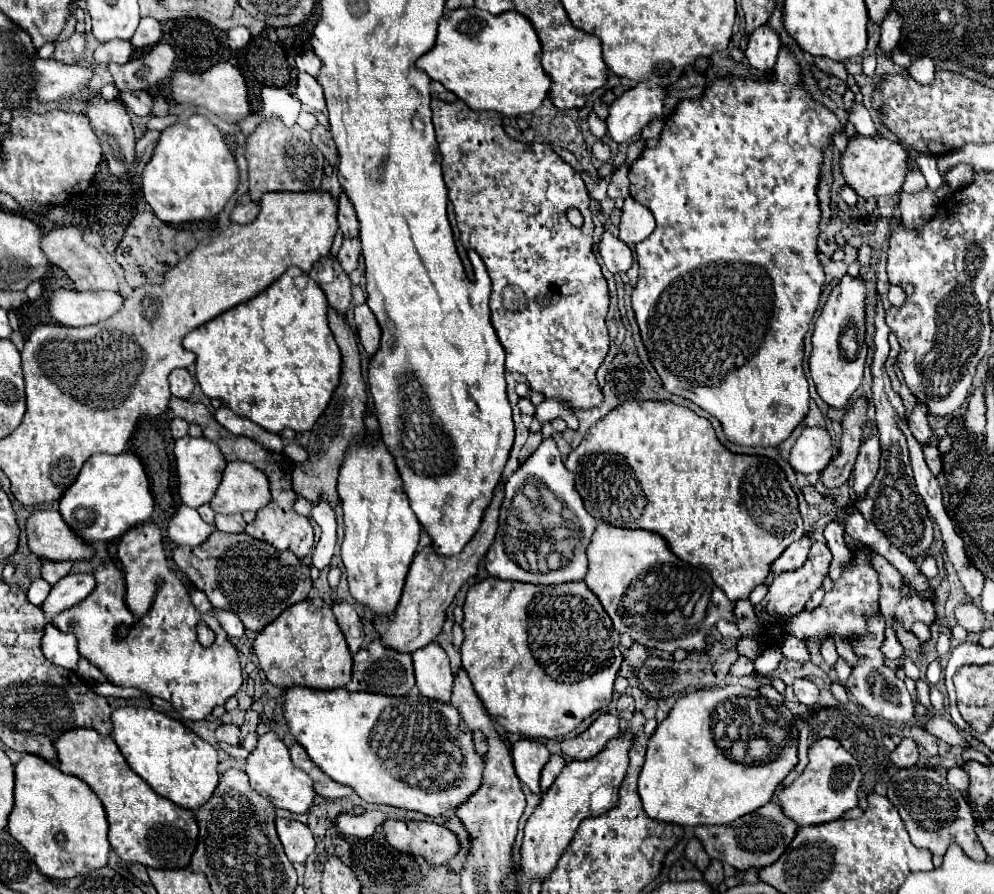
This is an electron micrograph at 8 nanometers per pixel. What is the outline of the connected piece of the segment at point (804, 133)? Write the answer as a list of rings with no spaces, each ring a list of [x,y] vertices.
[[[782,46],[770,78],[752,80],[726,76],[708,80],[700,98],[684,98],[676,104],[674,112],[664,120],[664,128],[656,148],[642,150],[640,158],[630,166],[630,196],[644,204],[656,218],[656,230],[636,246],[638,256],[638,284],[632,290],[632,308],[642,332],[642,342],[650,354],[650,362],[662,378],[668,392],[692,400],[702,410],[720,420],[724,434],[730,442],[740,446],[778,446],[808,414],[808,382],[802,370],[804,334],[814,318],[824,284],[824,270],[818,260],[818,234],[820,234],[820,202],[818,184],[824,166],[824,150],[832,144],[832,136],[842,130],[840,120],[824,104],[812,98],[802,86],[802,68],[794,52]]]

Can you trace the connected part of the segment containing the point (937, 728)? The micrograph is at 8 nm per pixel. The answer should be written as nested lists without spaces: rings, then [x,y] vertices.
[[[934,716],[932,720],[926,722],[926,730],[936,736],[936,738],[942,738],[944,742],[948,742],[950,746],[956,746],[956,748],[972,748],[970,742],[956,730],[956,726],[952,722],[948,722],[946,718],[942,716]]]

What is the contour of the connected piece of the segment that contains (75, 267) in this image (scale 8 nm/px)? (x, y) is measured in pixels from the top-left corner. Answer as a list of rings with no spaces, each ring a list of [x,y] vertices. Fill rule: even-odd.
[[[72,226],[48,232],[44,236],[42,250],[52,264],[62,268],[70,276],[76,290],[118,290],[120,288],[120,282],[118,282],[118,276],[116,276],[114,268],[106,262],[106,258],[98,252],[98,248],[84,242],[82,234]]]

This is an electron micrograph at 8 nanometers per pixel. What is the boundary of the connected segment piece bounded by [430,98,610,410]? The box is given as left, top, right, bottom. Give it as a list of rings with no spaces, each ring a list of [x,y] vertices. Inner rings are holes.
[[[432,100],[430,102],[432,108],[432,122],[436,128],[436,140],[438,140],[438,148],[442,154],[442,168],[444,168],[444,182],[448,186],[448,196],[454,204],[454,212],[456,212],[456,222],[458,222],[458,230],[460,230],[460,242],[466,250],[476,250],[478,256],[484,260],[488,274],[492,278],[492,296],[490,296],[490,312],[492,312],[492,326],[498,334],[500,344],[506,350],[506,370],[512,372],[520,372],[526,376],[530,390],[532,392],[540,392],[544,396],[544,400],[558,400],[568,404],[574,410],[590,410],[594,406],[598,406],[602,402],[602,392],[598,388],[596,382],[596,370],[602,364],[602,360],[608,354],[608,328],[606,328],[606,314],[608,314],[608,304],[610,304],[610,296],[608,296],[608,284],[606,278],[600,272],[600,264],[596,262],[596,256],[592,252],[592,244],[594,244],[594,224],[592,224],[592,212],[590,212],[590,198],[588,198],[588,190],[586,184],[582,180],[582,176],[568,164],[564,162],[548,144],[538,142],[523,143],[512,139],[502,128],[502,116],[496,112],[474,112],[470,108],[466,108],[466,104],[462,104],[462,100],[456,102],[444,102],[444,100]],[[568,206],[576,206],[582,216],[584,216],[584,226],[576,228],[566,220],[566,210]],[[506,288],[516,288],[522,292],[522,300],[516,306],[506,306],[504,300],[504,290]]]

